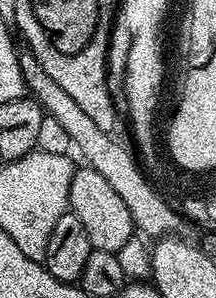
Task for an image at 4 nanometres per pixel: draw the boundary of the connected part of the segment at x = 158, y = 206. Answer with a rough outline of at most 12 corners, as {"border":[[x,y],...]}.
{"border":[[19,64],[30,98],[129,205],[136,232],[190,236],[132,148],[97,126],[41,69]]}

